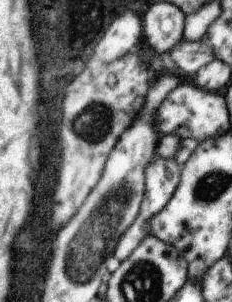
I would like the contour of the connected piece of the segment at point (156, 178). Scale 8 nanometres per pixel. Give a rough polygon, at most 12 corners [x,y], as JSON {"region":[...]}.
{"region":[[154,155],[140,213],[118,241],[120,263],[152,237],[150,221],[174,197],[182,167]]}

